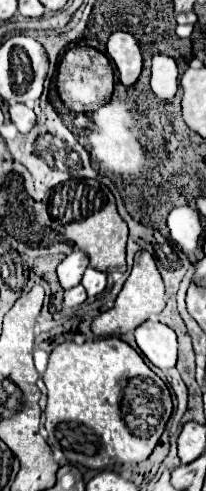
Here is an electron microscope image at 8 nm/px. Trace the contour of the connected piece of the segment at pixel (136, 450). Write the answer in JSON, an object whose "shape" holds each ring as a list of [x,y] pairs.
{"shape":[[[115,336],[87,340],[81,346],[75,342],[59,344],[49,356],[43,382],[47,388],[45,428],[49,432],[49,446],[59,448],[71,464],[81,464],[89,470],[109,470],[117,462],[137,464],[147,460],[173,410],[165,382],[143,362],[137,350]]]}

